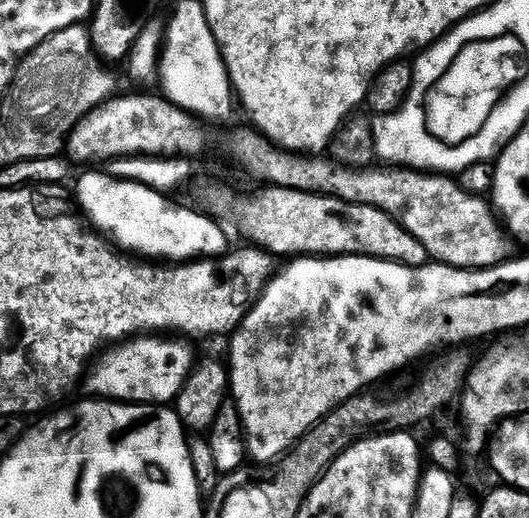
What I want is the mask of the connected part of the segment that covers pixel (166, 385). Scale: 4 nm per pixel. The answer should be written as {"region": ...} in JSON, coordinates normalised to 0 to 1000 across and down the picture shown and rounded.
{"region":[[[261,651],[202,676],[191,687],[193,703],[170,732],[172,751],[185,761],[180,764],[200,774],[263,782],[314,782],[335,772],[371,691],[348,664],[327,662],[321,654],[327,653]]]}

